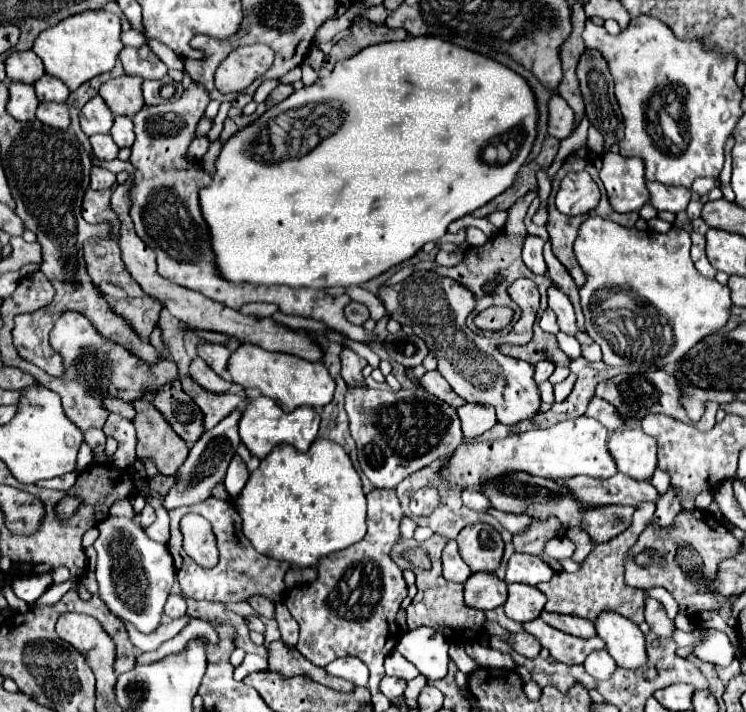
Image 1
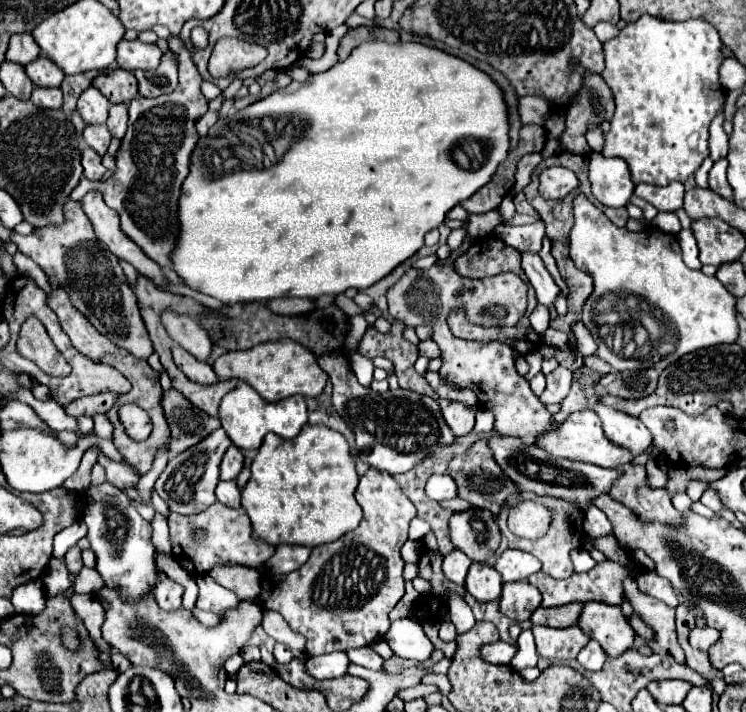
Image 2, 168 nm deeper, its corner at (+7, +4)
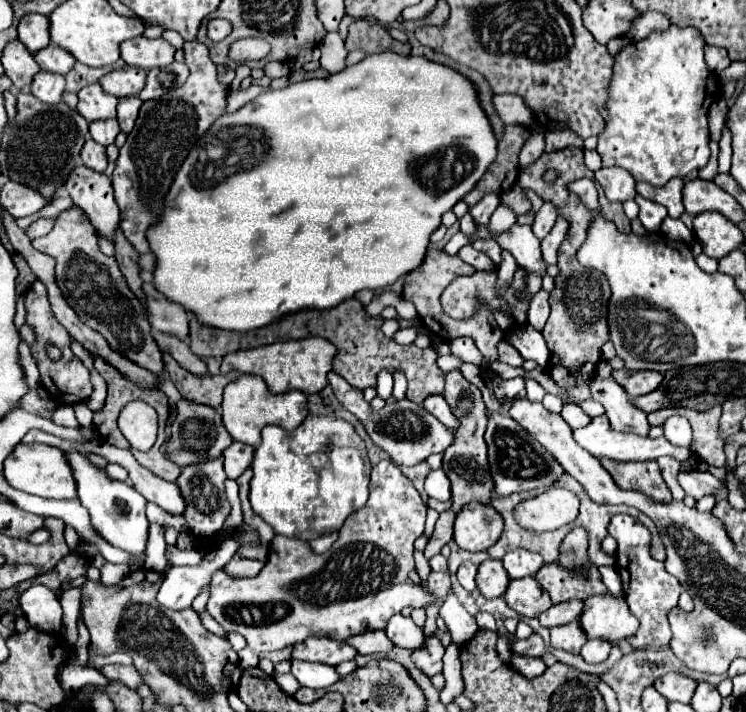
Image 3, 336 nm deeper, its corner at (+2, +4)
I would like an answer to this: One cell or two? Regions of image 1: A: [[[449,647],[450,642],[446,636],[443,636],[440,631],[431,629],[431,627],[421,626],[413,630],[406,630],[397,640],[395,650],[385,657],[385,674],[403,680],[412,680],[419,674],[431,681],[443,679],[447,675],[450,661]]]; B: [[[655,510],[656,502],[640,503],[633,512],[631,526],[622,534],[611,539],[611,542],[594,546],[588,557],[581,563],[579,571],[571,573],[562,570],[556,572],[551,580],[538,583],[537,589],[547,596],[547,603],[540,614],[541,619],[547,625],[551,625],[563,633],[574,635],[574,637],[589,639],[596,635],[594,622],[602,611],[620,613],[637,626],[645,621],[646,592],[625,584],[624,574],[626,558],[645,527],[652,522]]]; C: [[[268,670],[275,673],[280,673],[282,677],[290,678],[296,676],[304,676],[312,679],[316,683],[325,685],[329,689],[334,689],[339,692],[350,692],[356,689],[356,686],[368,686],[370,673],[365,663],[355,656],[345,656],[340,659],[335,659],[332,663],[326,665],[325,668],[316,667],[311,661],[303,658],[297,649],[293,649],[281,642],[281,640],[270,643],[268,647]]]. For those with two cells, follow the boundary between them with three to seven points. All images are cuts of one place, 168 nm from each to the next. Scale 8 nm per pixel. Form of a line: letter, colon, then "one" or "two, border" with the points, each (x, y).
A: two, border (395, 650), (406, 658), (420, 673)
B: two, border (544, 610), (562, 614), (575, 614), (588, 618), (593, 622)
C: two, border (325, 668), (329, 674), (350, 680), (355, 686)

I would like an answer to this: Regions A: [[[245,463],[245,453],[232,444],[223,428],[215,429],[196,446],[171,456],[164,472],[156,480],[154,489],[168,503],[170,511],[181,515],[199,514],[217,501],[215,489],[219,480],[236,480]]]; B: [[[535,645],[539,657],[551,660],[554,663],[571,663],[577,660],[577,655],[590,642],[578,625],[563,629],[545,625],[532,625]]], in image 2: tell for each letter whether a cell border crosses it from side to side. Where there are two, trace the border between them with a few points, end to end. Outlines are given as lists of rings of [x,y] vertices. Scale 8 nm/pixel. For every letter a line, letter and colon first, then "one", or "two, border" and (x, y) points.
A: two, border (232, 444), (224, 452), (220, 461), (219, 479)
B: one

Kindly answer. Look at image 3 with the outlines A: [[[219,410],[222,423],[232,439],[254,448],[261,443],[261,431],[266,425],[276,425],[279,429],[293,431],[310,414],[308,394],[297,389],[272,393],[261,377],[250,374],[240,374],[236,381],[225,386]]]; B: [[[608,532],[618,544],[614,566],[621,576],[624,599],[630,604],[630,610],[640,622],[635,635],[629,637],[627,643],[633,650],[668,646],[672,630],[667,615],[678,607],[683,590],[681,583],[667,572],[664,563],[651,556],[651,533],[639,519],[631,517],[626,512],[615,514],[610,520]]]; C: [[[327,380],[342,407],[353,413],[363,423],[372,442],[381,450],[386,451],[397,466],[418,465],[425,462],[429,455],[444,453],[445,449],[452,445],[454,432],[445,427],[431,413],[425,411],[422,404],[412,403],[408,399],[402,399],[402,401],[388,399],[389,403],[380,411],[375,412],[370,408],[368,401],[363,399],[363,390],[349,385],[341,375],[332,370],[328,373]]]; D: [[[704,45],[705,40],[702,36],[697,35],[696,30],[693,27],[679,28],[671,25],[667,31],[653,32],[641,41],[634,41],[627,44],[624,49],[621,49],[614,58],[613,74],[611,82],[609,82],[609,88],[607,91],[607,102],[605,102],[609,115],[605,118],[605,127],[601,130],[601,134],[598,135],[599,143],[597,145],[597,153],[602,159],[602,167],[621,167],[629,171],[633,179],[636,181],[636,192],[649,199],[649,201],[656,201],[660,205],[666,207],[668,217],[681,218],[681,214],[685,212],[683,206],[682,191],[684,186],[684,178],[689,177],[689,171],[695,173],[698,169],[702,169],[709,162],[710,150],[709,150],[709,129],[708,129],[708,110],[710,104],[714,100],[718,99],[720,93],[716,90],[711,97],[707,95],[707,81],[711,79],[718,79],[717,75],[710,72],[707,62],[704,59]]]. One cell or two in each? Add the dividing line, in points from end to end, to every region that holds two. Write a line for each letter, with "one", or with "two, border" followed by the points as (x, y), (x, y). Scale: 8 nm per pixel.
A: one
B: one
C: one
D: two, border (683, 178), (679, 176), (673, 177), (663, 186), (653, 186), (646, 181), (636, 182)

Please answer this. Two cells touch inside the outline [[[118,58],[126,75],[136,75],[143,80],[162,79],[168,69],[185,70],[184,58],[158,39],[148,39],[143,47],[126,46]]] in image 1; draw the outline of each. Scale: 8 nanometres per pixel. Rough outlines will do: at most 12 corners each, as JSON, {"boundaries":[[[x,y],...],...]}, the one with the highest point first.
{"boundaries":[[[158,39],[146,45],[168,69],[185,70],[184,58]],[[126,46],[118,58],[126,75],[162,79],[167,65],[149,48]]]}

